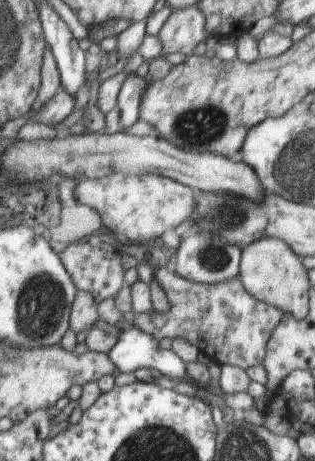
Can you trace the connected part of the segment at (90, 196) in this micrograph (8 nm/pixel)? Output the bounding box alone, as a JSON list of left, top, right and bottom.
[74,174,196,242]

